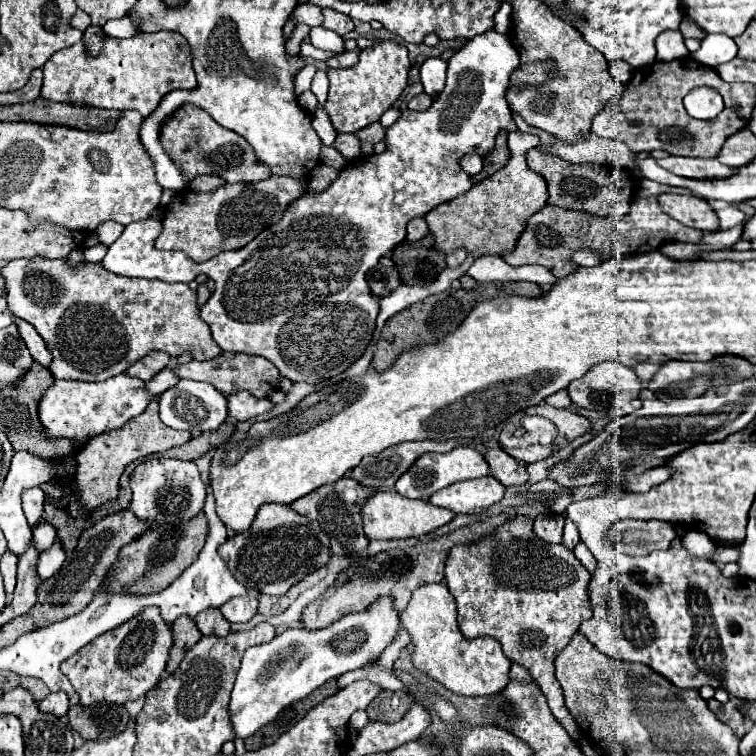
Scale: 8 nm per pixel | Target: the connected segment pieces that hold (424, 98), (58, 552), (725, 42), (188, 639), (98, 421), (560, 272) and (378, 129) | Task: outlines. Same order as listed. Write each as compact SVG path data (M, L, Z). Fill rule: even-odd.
M421 93L421 95L415 95L415 97L409 101L407 107L409 107L411 111L425 111L425 109L431 107L431 103L433 103L433 99L431 99L429 95Z
M55 539L55 545L49 547L47 551L41 553L39 557L39 565L37 565L37 573L41 579L49 579L55 571L59 571L59 567L65 561L65 551L59 539Z
M707 35L701 43L701 49L691 53L691 57L697 59L699 63L709 65L709 67L717 67L717 65L727 63L733 57L737 57L737 45L731 37Z
M179 617L171 625L171 631L173 631L173 647L171 647L171 657L167 661L167 673L173 673L183 661L185 653L203 637L195 627L195 621L189 617Z
M125 373L111 377L103 383L85 383L85 381L55 381L39 401L39 419L51 437L75 439L77 451L95 435L101 435L111 429L119 429L129 419L145 411L149 401L157 395L149 395L145 381L129 377Z
M637 197L631 203L631 213L627 217L595 217L583 211L569 211L555 205L545 205L541 211L537 211L529 223L523 235L517 241L517 247L513 253L507 253L503 259L509 265L543 265L547 267L557 279L563 279L571 275L571 271L577 271L577 265L571 261L571 255L579 249L591 249L601 255L601 259L617 257L623 253L649 253L659 249L663 243L669 241L693 241L697 243L703 233L697 229L689 229L675 219L671 219L667 213L661 211L661 205L657 203L657 197Z
M377 121L377 123L371 123L369 127L365 127L365 129L357 131L355 135L361 139L363 155L371 155L371 153L373 153L373 145L385 139L385 127Z

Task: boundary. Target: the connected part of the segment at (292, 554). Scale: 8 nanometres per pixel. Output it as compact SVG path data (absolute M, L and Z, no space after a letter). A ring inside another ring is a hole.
M271 503L259 509L249 531L227 539L227 543L219 547L219 555L241 585L265 595L281 597L309 573L329 563L331 545L317 521L305 519L289 505Z

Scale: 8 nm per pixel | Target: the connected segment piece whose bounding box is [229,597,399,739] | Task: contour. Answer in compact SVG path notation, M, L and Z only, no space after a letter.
M389 597L379 599L363 613L345 615L325 629L287 629L269 643L249 647L243 655L229 703L235 737L251 737L263 725L271 723L285 707L305 699L326 681L377 659L397 635L397 627L399 613Z

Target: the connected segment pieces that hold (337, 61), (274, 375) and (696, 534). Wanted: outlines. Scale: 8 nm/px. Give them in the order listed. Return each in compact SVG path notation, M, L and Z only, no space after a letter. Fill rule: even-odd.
M359 49L357 51L343 51L339 55L329 57L327 65L329 67L353 67L357 63L357 55L359 55Z
M221 351L217 357L209 361L189 361L187 365L177 365L171 363L173 371L183 379L193 379L193 381L205 381L211 383L219 393L233 395L237 391L249 391L255 397L269 397L273 391L279 389L281 375L273 363L269 363L265 357L257 355L245 355L245 353L231 353L231 351Z
M689 529L683 537L683 547L693 555L693 557L699 557L699 559L711 559L713 553L715 553L715 545L713 541L701 533L701 531L693 531Z

